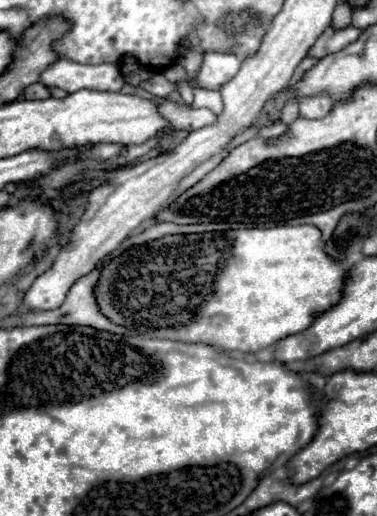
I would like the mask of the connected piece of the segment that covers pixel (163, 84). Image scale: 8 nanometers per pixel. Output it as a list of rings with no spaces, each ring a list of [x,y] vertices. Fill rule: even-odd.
[[[158,73],[158,75],[154,75],[152,79],[144,81],[140,87],[142,87],[142,89],[146,89],[148,93],[156,95],[156,97],[162,97],[162,99],[166,99],[172,91],[176,91],[176,89],[178,89],[178,85],[176,85],[176,83],[170,83],[162,73]]]

